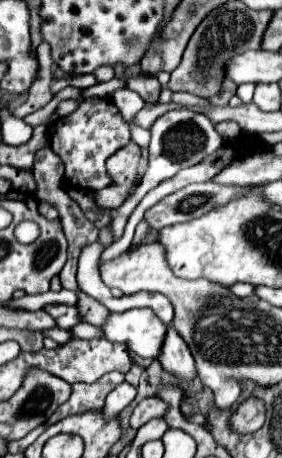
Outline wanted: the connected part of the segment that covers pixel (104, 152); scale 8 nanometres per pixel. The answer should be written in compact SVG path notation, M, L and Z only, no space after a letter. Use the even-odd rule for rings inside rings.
M105 98L83 100L79 110L51 124L49 132L51 132L51 148L61 156L65 164L65 180L89 192L97 192L111 184L105 160L131 140L129 126L123 122L121 112L111 100Z

